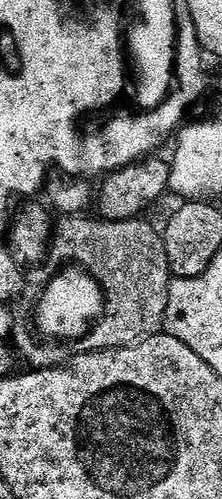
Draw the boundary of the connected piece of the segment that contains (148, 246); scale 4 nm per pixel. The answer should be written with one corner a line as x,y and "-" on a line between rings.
63,216
54,223
53,237
49,247
50,261
59,262
62,258
72,258
91,274
103,290
103,314
92,325
86,335
77,342
80,354
92,354
98,350
117,350
121,346
134,346
135,343
151,338
164,329
167,321
169,288
172,272
169,268
169,256
165,252
162,233
154,230
142,217
122,219
119,222
104,221
99,216

